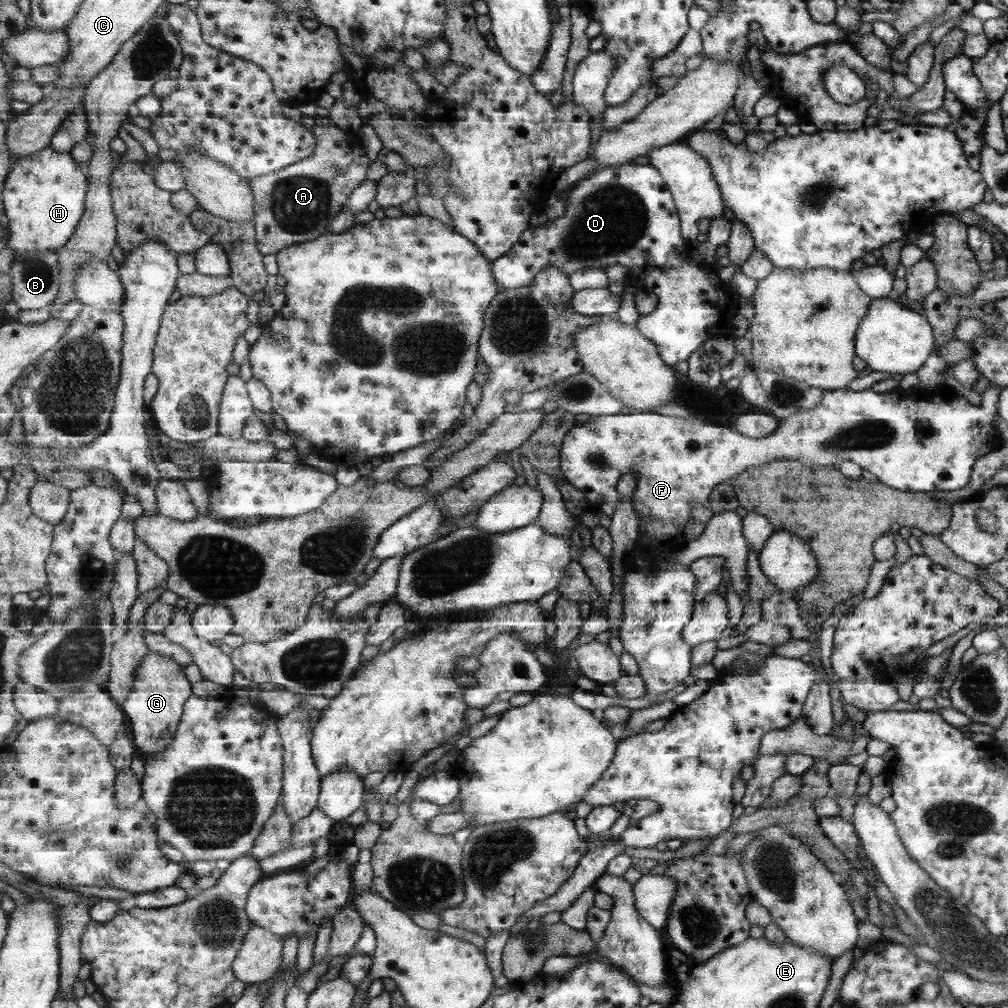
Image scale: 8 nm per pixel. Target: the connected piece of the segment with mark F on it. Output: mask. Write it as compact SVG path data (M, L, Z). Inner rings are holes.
M989 382L987 389L979 394L979 406L972 406L961 395L949 400L935 394L903 394L899 388L886 393L877 393L870 388L823 391L817 406L779 420L777 428L761 438L745 436L735 428L701 422L695 416L679 418L653 412L624 411L617 415L594 417L574 426L561 447L560 467L568 481L585 493L591 511L600 516L611 517L611 520L615 516L618 504L622 502L619 481L632 472L638 478L638 485L630 502L640 520L656 518L683 525L692 520L696 504L709 504L709 496L719 484L729 483L748 468L779 460L791 460L801 466L837 466L841 461L849 460L871 472L881 484L901 492L956 491L970 482L975 462L1000 444L995 438L999 433L995 427L1001 422L998 420L1000 388L1002 390L1003 386Z

